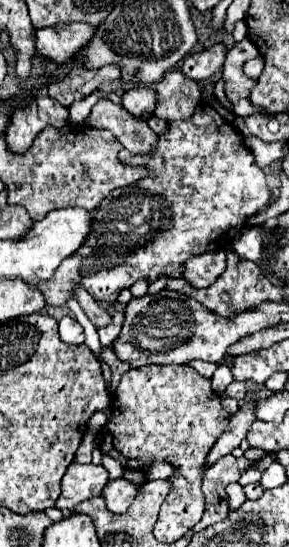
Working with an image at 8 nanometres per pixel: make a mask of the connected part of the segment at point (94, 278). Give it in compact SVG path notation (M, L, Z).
M208 103L198 105L194 115L186 121L168 123L168 131L158 137L154 153L132 155L128 149L122 149L120 161L134 165L144 163L150 167L150 175L130 187L114 189L114 193L106 195L94 209L94 225L90 225L86 245L82 245L74 257L66 257L50 281L34 285L44 293L48 305L64 305L66 299L72 297L74 283L82 285L96 301L110 303L116 301L124 287L130 287L142 277L148 277L150 281L160 275L182 277L182 261L210 251L222 251L226 249L226 243L232 245L246 221L262 211L272 199L272 189L266 185L266 177L244 145L242 135Z

